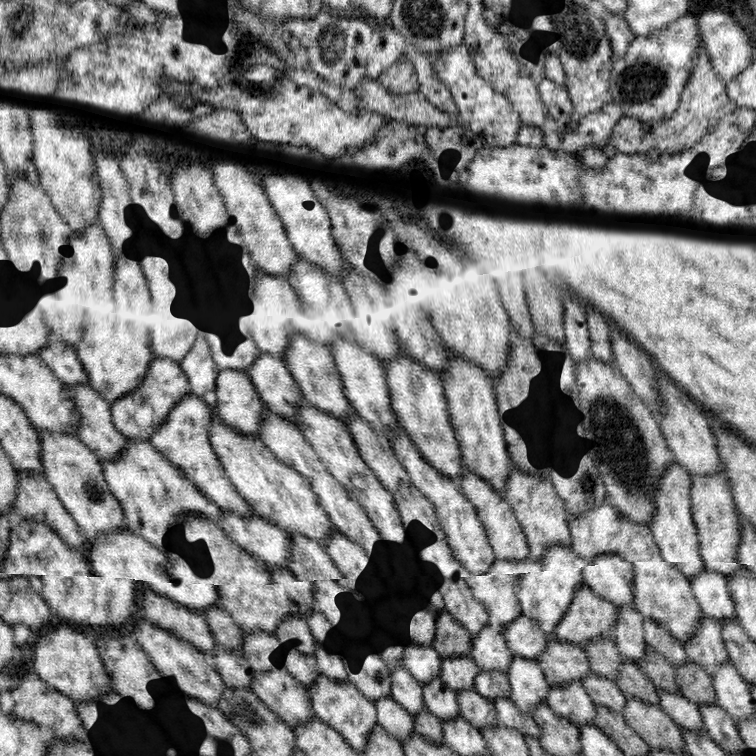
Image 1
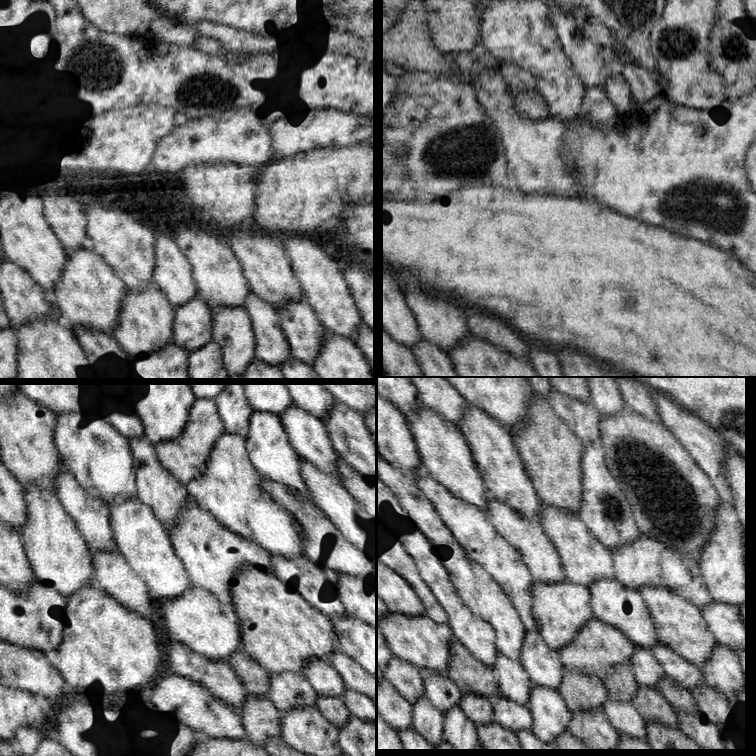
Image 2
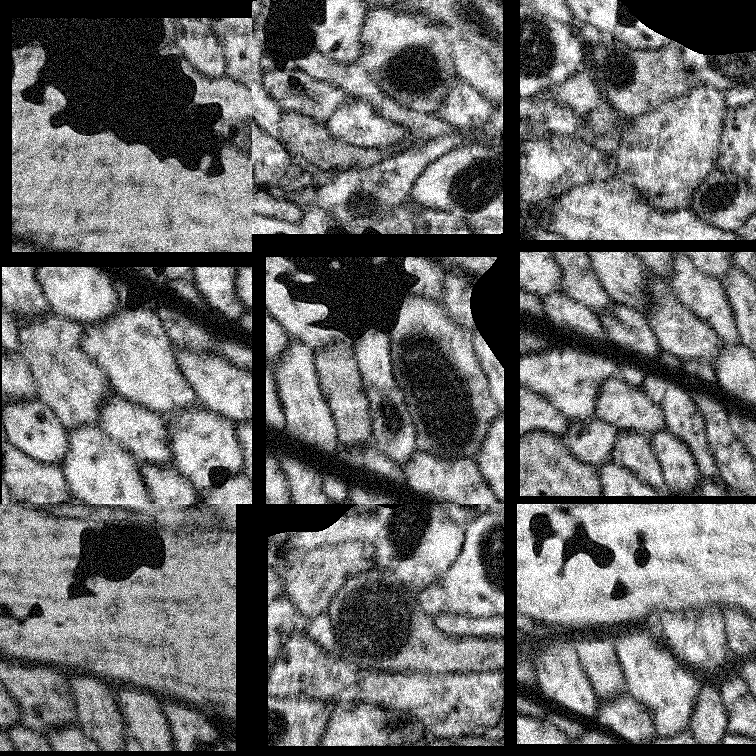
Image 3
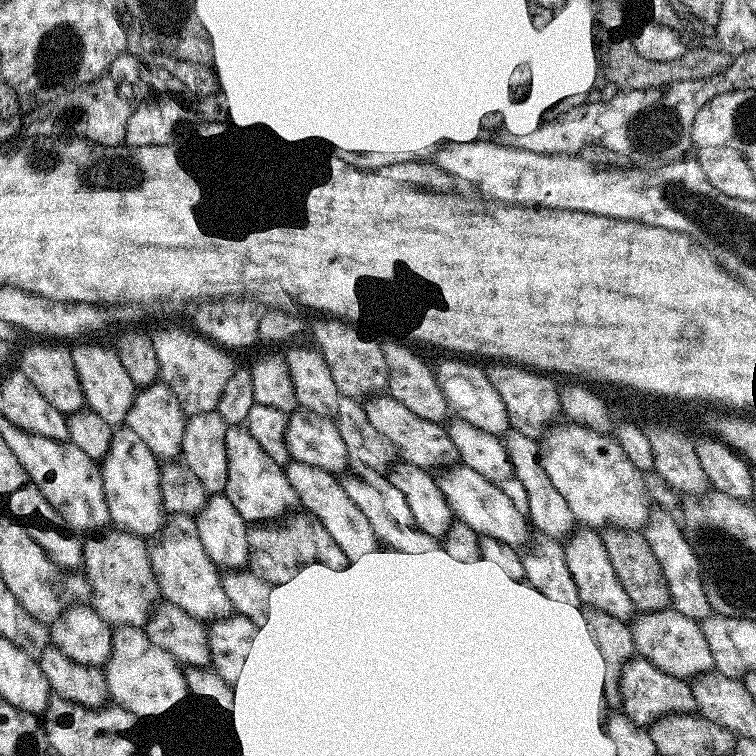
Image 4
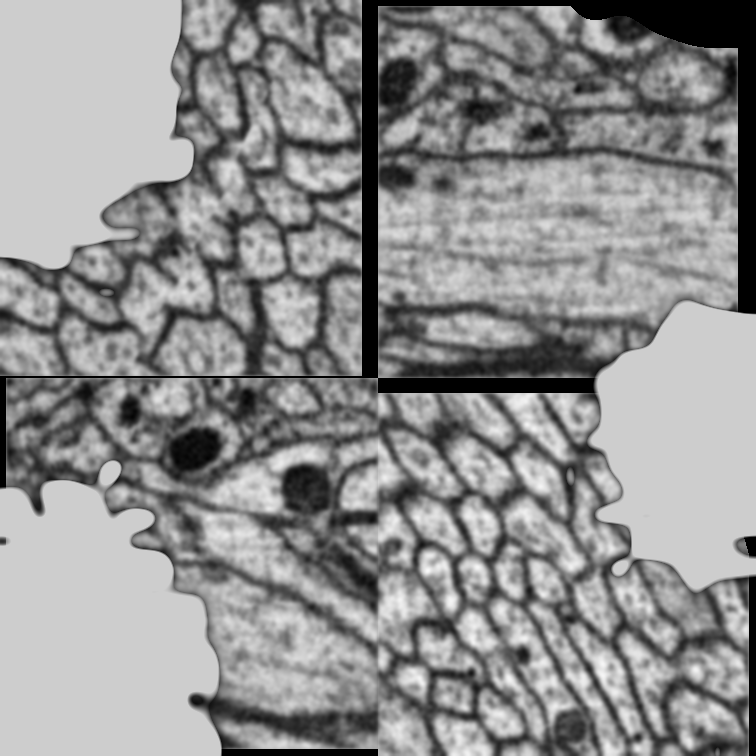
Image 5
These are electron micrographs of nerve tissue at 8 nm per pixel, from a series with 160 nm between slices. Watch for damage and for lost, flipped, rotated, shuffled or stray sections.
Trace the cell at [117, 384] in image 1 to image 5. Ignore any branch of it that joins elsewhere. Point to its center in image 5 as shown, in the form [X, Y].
[310, 110]

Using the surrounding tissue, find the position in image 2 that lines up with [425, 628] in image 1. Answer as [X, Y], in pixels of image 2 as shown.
[421, 635]

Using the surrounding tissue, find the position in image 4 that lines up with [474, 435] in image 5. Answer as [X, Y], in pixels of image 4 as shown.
[442, 434]

